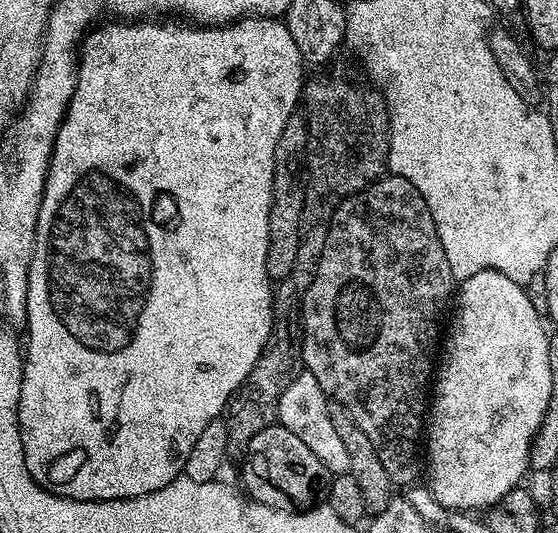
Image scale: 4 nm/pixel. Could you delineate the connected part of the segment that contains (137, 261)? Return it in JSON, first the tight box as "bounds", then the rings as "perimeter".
{"bounds":[18,17,306,499],"perimeter":[[[249,17],[249,18],[246,18],[246,19],[237,19],[237,20],[236,20],[236,22],[235,22],[235,23],[226,23],[226,24],[223,24],[223,25],[184,25],[184,26],[188,26],[188,27],[179,27],[179,25],[178,25],[178,24],[176,24],[176,23],[179,23],[179,22],[176,22],[176,21],[132,21],[132,22],[128,22],[128,21],[104,21],[104,22],[101,22],[101,23],[100,23],[100,24],[99,24],[99,25],[96,25],[96,26],[93,26],[93,27],[92,27],[92,28],[91,28],[91,30],[89,30],[89,31],[88,31],[88,32],[87,32],[87,34],[85,34],[85,36],[84,36],[84,38],[83,38],[83,40],[82,40],[82,42],[81,42],[81,43],[80,43],[80,44],[79,44],[79,47],[78,47],[78,66],[77,66],[77,69],[76,69],[76,88],[75,88],[75,89],[74,89],[74,93],[73,93],[73,94],[72,94],[72,99],[71,99],[71,101],[69,101],[69,103],[68,103],[68,112],[66,112],[66,114],[65,114],[65,115],[64,115],[64,119],[63,119],[63,121],[61,121],[61,123],[60,123],[60,128],[59,128],[59,129],[58,129],[58,133],[57,133],[57,134],[56,134],[56,140],[55,140],[55,141],[54,141],[54,145],[53,145],[53,146],[52,146],[52,160],[51,160],[51,161],[50,161],[50,165],[49,165],[49,166],[48,166],[48,176],[47,176],[47,177],[46,177],[46,185],[45,185],[45,186],[44,186],[44,192],[43,192],[43,193],[42,193],[42,205],[41,205],[41,206],[40,206],[40,208],[39,208],[39,209],[38,209],[38,227],[37,227],[37,229],[36,229],[36,240],[35,240],[35,241],[34,241],[34,253],[33,253],[33,254],[32,254],[32,260],[31,260],[31,261],[30,261],[30,265],[29,265],[29,266],[28,266],[28,288],[27,288],[27,289],[26,289],[26,313],[27,313],[27,314],[28,314],[28,317],[27,317],[27,320],[26,320],[26,332],[27,332],[27,331],[28,331],[28,343],[27,343],[27,339],[26,339],[26,350],[25,350],[25,351],[24,351],[24,352],[23,352],[23,355],[22,355],[22,358],[23,358],[23,360],[24,360],[24,372],[23,372],[23,373],[22,373],[22,381],[21,381],[21,382],[20,382],[20,408],[19,408],[19,409],[18,409],[18,421],[19,421],[19,422],[20,422],[20,436],[21,436],[21,437],[22,437],[22,449],[23,449],[23,450],[24,450],[24,460],[25,460],[25,461],[26,461],[26,469],[30,469],[30,477],[34,477],[34,481],[35,481],[35,482],[36,482],[36,483],[37,483],[37,484],[38,484],[38,485],[42,485],[42,486],[43,486],[43,487],[44,487],[44,488],[46,488],[46,489],[47,489],[47,490],[48,490],[48,491],[53,491],[53,492],[54,492],[54,493],[55,493],[55,495],[61,495],[61,496],[62,496],[62,497],[66,497],[66,498],[67,498],[67,499],[129,499],[129,498],[130,498],[130,497],[138,497],[138,496],[139,496],[139,495],[141,495],[141,494],[142,494],[142,493],[154,493],[154,489],[162,489],[162,488],[163,488],[163,487],[165,487],[165,486],[166,486],[166,485],[170,485],[170,484],[171,484],[171,483],[172,483],[172,482],[173,482],[173,481],[175,481],[175,479],[179,479],[179,478],[181,478],[181,475],[182,475],[182,472],[183,472],[183,470],[184,470],[184,466],[185,466],[185,465],[186,465],[186,461],[187,461],[187,457],[189,457],[189,455],[190,455],[190,451],[191,451],[191,449],[193,449],[193,448],[194,448],[194,443],[195,443],[195,442],[196,442],[196,440],[197,440],[197,439],[198,439],[198,437],[199,437],[199,436],[201,436],[201,434],[202,434],[202,429],[205,429],[205,428],[206,428],[206,425],[208,425],[208,424],[209,424],[209,423],[211,423],[211,422],[214,422],[214,421],[216,421],[216,420],[219,420],[219,419],[220,419],[220,418],[221,418],[221,415],[222,415],[222,412],[223,412],[223,411],[224,411],[224,410],[225,410],[225,408],[227,408],[227,406],[228,406],[228,404],[229,404],[229,402],[230,402],[230,400],[231,400],[231,398],[232,398],[232,396],[233,396],[233,395],[235,395],[235,394],[236,394],[236,392],[237,392],[237,391],[239,391],[239,389],[240,389],[240,387],[241,387],[241,386],[242,386],[242,384],[244,384],[244,382],[245,382],[245,381],[246,381],[246,377],[247,377],[247,376],[248,376],[248,374],[249,374],[249,373],[250,373],[250,369],[254,369],[254,365],[255,365],[255,364],[256,364],[256,362],[257,362],[257,361],[258,361],[258,357],[259,357],[259,356],[260,356],[260,355],[261,355],[261,353],[263,353],[263,352],[264,352],[264,347],[265,347],[265,345],[266,345],[266,344],[267,344],[267,343],[268,343],[268,338],[269,338],[269,337],[270,337],[270,336],[272,336],[272,324],[273,324],[273,321],[272,321],[272,297],[273,297],[273,294],[274,294],[274,287],[273,287],[273,284],[272,284],[272,283],[271,283],[271,282],[270,282],[270,280],[269,280],[269,278],[268,278],[268,270],[267,270],[267,269],[266,269],[266,253],[267,253],[267,252],[268,252],[268,234],[269,234],[269,233],[270,233],[270,205],[271,205],[271,204],[272,204],[272,186],[273,186],[273,185],[274,185],[274,149],[275,149],[275,148],[276,148],[276,146],[277,146],[277,145],[278,145],[278,137],[282,137],[282,129],[286,129],[286,121],[290,121],[290,120],[291,120],[291,119],[292,119],[292,116],[293,116],[293,115],[295,115],[295,114],[297,114],[297,111],[298,111],[298,104],[299,104],[299,103],[300,103],[300,102],[301,102],[301,99],[302,99],[302,92],[303,92],[303,90],[304,90],[304,85],[305,85],[305,82],[306,82],[306,76],[304,76],[304,68],[306,68],[306,62],[305,62],[305,60],[304,60],[304,58],[303,58],[303,56],[301,56],[301,55],[300,55],[300,53],[299,53],[299,51],[298,51],[298,46],[296,46],[296,44],[295,44],[295,43],[294,43],[294,38],[292,38],[292,36],[291,36],[291,35],[290,35],[290,29],[288,29],[288,28],[287,28],[287,25],[286,25],[286,23],[285,23],[285,22],[284,22],[284,21],[281,21],[281,20],[280,20],[280,19],[279,19],[279,18],[276,18],[276,17]]]}

